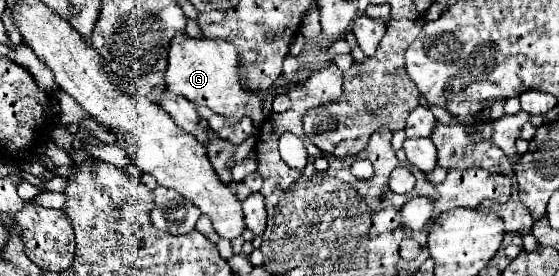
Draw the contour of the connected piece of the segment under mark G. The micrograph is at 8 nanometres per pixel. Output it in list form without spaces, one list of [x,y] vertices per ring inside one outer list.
[[[176,37],[168,49],[168,69],[166,87],[174,95],[180,95],[196,105],[204,105],[214,113],[228,117],[230,123],[240,123],[242,117],[250,117],[256,127],[264,123],[264,95],[246,91],[238,79],[238,59],[236,49],[222,39],[192,39]]]

